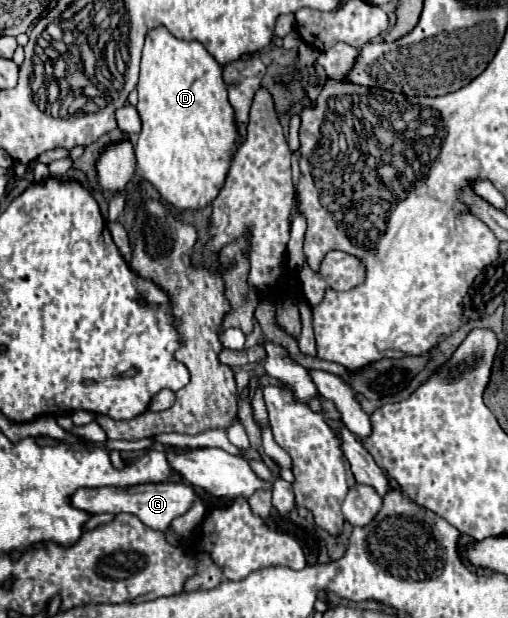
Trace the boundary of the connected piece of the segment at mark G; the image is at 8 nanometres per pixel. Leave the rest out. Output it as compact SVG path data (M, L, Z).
M164 482L164 484L138 484L130 488L96 488L96 490L78 490L72 496L72 504L76 508L88 510L90 514L104 514L104 512L128 512L138 516L146 526L154 530L166 530L170 522L178 516L184 516L194 500L198 498L196 490L186 482Z

